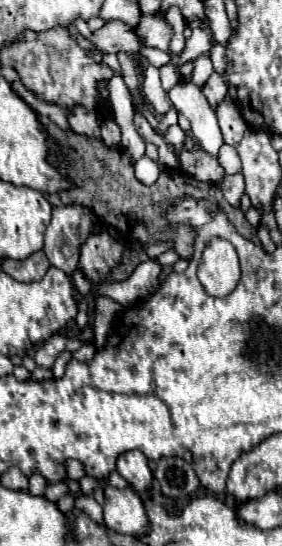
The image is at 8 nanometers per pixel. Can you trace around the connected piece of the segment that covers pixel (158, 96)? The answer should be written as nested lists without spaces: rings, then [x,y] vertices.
[[[146,66],[142,74],[142,94],[144,98],[154,106],[158,116],[166,116],[166,112],[172,108],[168,94],[164,92],[160,84],[160,72],[154,66]]]

